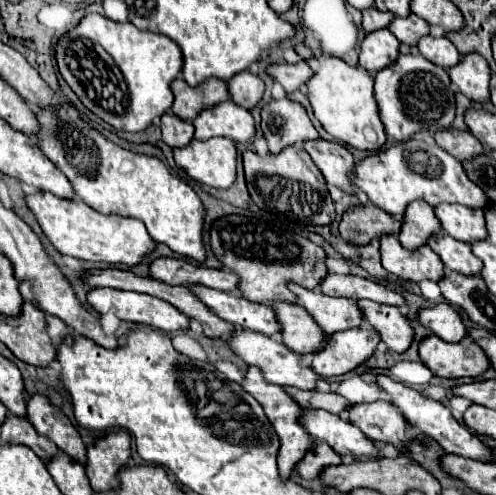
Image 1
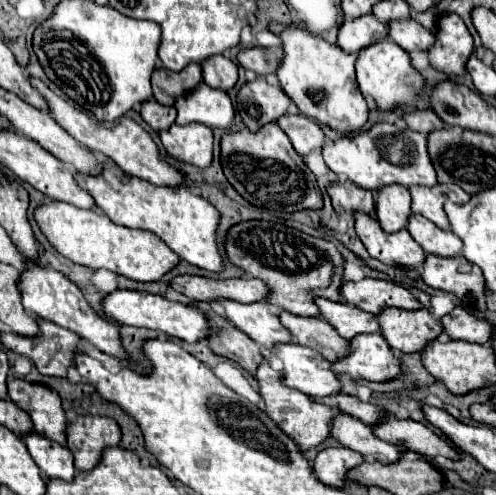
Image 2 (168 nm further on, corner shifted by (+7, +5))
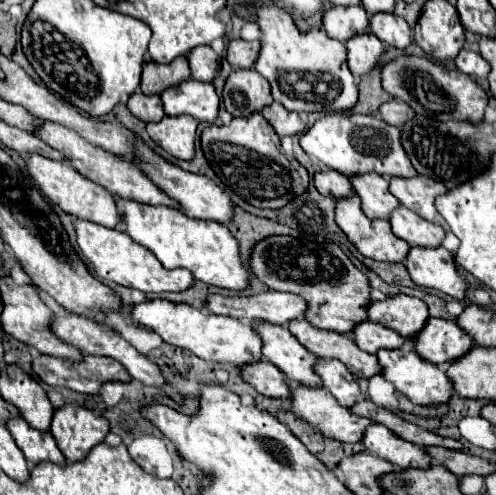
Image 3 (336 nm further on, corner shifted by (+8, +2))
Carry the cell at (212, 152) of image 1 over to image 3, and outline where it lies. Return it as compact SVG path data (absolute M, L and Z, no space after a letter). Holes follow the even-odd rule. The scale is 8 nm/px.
M180 115L180 117L164 117L160 123L148 123L146 131L154 143L158 143L166 153L176 159L194 159L196 145L196 129L198 121Z

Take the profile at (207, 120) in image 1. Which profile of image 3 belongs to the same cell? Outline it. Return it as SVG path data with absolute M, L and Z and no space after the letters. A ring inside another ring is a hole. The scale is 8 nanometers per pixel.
M188 79L180 83L180 87L164 91L164 95L160 97L166 115L192 115L194 119L206 123L214 123L218 119L220 99L212 83Z

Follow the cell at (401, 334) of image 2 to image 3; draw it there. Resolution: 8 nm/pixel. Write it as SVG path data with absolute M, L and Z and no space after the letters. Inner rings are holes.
M430 317L424 327L406 343L426 361L430 363L450 363L464 355L474 343L462 333L462 329L450 319Z

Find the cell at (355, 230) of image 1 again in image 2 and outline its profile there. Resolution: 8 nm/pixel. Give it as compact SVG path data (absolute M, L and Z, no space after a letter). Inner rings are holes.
M331 182L327 186L327 194L331 196L331 202L333 202L333 208L337 212L367 212L367 214L375 214L373 210L373 192L365 190L365 188L359 188L357 184L353 182Z

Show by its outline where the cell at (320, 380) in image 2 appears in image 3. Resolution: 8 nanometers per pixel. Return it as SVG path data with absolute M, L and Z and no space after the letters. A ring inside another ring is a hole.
M316 359L314 373L322 379L322 387L328 389L340 405L352 407L352 403L360 399L356 377L338 359Z

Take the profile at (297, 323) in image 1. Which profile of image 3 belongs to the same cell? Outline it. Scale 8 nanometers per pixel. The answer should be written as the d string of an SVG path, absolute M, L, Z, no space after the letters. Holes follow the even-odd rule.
M294 319L288 323L288 329L310 353L316 353L324 359L340 359L348 371L358 377L370 379L380 373L376 357L360 351L356 343L352 343L352 339L344 333L312 327L306 319Z

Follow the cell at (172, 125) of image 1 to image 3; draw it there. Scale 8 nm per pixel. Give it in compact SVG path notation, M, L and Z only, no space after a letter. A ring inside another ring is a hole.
M136 91L136 95L128 99L128 109L144 123L158 123L166 115L162 99L158 95L144 95L142 91Z

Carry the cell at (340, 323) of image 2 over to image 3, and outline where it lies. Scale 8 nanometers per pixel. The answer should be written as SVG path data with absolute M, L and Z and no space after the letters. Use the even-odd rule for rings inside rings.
M362 321L358 325L352 327L350 331L354 343L368 351L368 353L376 353L380 347L388 347L388 349L396 349L404 343L404 337L398 335L396 331L384 327L384 325L378 325L378 323L372 323L372 321Z

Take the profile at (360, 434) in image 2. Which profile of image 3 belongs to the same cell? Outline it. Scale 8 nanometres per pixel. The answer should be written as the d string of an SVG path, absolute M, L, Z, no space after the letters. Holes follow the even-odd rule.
M370 425L364 431L364 437L360 439L364 449L380 459L390 461L398 469L416 469L416 467L428 467L430 459L424 453L422 447L400 439L392 431L388 431L384 425Z

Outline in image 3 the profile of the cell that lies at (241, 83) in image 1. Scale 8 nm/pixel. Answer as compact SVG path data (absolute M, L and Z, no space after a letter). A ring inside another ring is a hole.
M196 47L192 55L188 55L192 79L196 81L212 81L218 75L220 57L212 51L212 47Z

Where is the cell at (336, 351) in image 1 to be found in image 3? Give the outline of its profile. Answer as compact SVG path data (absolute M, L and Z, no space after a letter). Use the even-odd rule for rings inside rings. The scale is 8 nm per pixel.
M402 347L402 349L378 349L376 353L378 365L380 365L380 375L390 381L402 395L406 395L412 403L418 405L434 405L434 403L446 403L452 395L452 383L446 377L446 373L424 359L420 359L412 347Z

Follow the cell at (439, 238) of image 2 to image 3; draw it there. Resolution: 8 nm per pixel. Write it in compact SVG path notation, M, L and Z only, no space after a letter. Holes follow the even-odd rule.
M400 207L392 213L390 225L392 231L410 247L440 247L446 237L446 231L440 225L422 219L406 207Z

